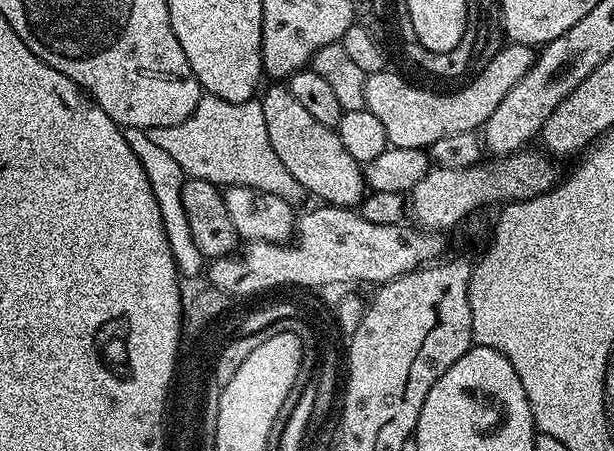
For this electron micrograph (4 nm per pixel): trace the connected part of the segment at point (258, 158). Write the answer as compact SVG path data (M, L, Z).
M205 93L187 121L174 127L151 127L148 132L155 145L160 145L173 160L179 161L188 178L205 179L222 189L247 185L283 197L294 205L300 204L303 189L299 181L287 173L275 149L271 149L260 102L232 103Z

